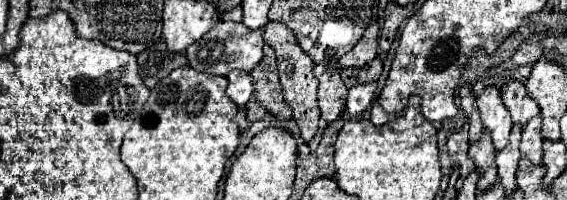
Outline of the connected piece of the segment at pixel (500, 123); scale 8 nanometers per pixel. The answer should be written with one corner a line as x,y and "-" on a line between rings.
487,87
481,97
477,99
479,105
479,115
481,115
481,123
483,129
489,131
491,141
495,151
503,151
503,147
507,147
509,143
509,133
511,133
511,117
509,111
505,109
503,101
501,101
501,93
497,87

